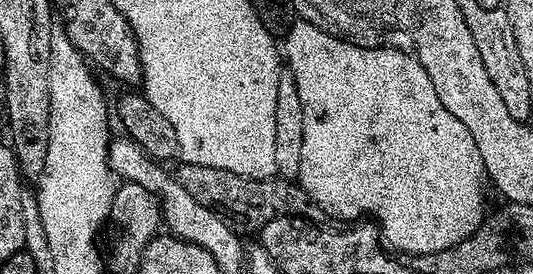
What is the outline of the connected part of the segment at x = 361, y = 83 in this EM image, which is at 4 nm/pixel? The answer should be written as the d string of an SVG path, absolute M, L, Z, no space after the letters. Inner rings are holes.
M301 18L295 19L289 34L284 38L284 60L288 65L288 71L296 78L296 90L300 94L300 103L304 106L304 151L300 153L300 170L296 180L301 191L305 195L306 192L310 195L310 200L316 207L323 208L330 216L339 216L340 219L346 220L342 222L354 222L359 218L369 217L366 215L371 212L380 229L381 239L395 253L406 252L407 257L432 254L436 250L448 250L478 229L484 219L481 188L482 180L484 184L483 160L464 122L458 121L454 115L448 114L448 110L444 110L444 102L440 102L436 86L432 86L432 78L428 78L420 62L395 48L361 48L349 44L347 40L329 36L315 24Z

